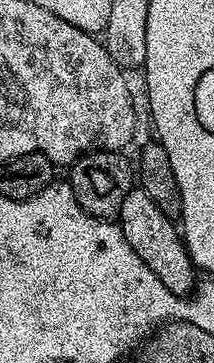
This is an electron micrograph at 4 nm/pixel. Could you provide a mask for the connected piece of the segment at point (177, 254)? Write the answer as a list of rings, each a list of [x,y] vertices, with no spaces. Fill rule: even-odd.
[[[131,187],[120,206],[116,220],[124,238],[128,238],[128,246],[132,246],[136,254],[140,254],[140,262],[144,262],[144,266],[148,266],[148,270],[152,270],[152,274],[156,274],[156,278],[160,278],[160,282],[168,286],[168,290],[178,296],[185,296],[195,287],[196,269],[190,261],[181,231],[176,227],[175,221],[165,216],[141,187]]]

